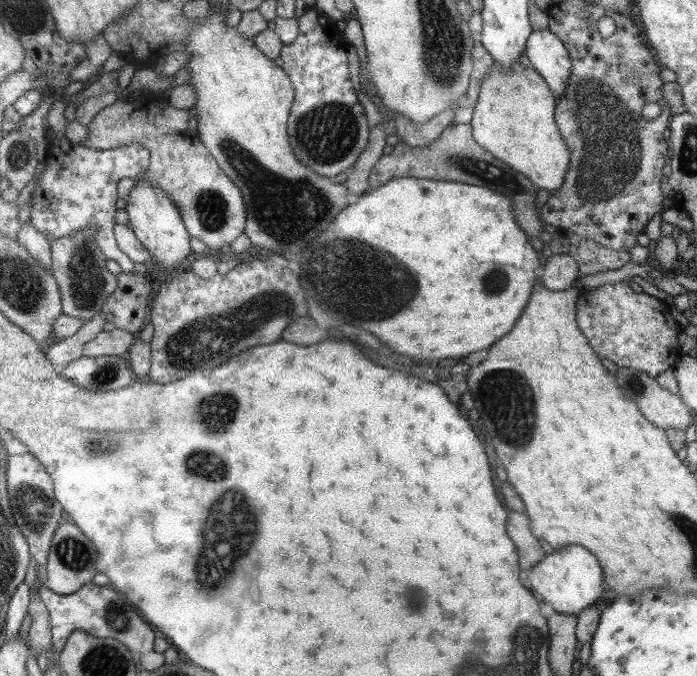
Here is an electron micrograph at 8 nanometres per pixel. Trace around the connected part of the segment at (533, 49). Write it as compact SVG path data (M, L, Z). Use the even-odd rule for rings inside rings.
M550 29L534 30L527 40L526 56L534 66L534 70L541 74L551 88L555 98L560 98L566 94L568 84L570 84L574 60L570 58L566 44L563 43Z

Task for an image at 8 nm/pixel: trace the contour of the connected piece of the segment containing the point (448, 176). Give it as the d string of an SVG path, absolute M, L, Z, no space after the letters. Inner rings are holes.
M450 124L444 129L435 141L428 146L408 146L399 140L389 155L382 155L369 176L369 186L380 188L394 179L394 177L422 177L430 180L452 180L452 182L464 182L474 186L486 186L506 198L514 204L514 216L518 226L528 235L540 238L544 231L545 222L540 218L537 196L538 186L532 184L532 180L524 174L520 174L488 150L484 150L475 140L472 134L472 125Z

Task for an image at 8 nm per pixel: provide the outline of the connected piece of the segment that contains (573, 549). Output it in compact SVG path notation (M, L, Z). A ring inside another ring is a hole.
M568 545L550 554L546 553L546 557L531 568L529 580L533 592L542 601L551 604L556 613L577 615L584 609L592 608L592 604L600 598L604 576L603 568L594 554L582 546Z

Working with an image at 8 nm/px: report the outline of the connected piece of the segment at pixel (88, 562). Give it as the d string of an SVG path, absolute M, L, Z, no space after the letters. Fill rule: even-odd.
M65 517L64 522L60 522L59 528L56 529L54 540L51 544L51 554L47 558L46 582L43 585L55 591L56 594L61 595L78 593L84 584L92 583L92 578L96 574L96 558L98 558L98 550L96 550L95 543L82 530L78 530L74 522L68 522L66 518L68 517Z

